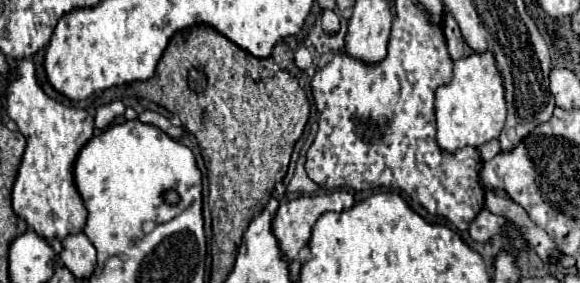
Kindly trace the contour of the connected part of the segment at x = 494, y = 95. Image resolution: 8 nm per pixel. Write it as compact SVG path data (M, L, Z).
M471 53L469 57L455 61L451 83L437 89L435 109L437 143L449 153L465 145L479 147L497 139L505 123L505 87L497 63L493 61L493 53Z

